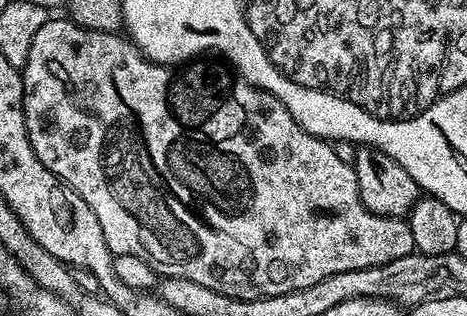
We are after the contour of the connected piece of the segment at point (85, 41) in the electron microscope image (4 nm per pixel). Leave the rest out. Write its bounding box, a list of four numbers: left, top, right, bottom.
[20,17,415,299]

